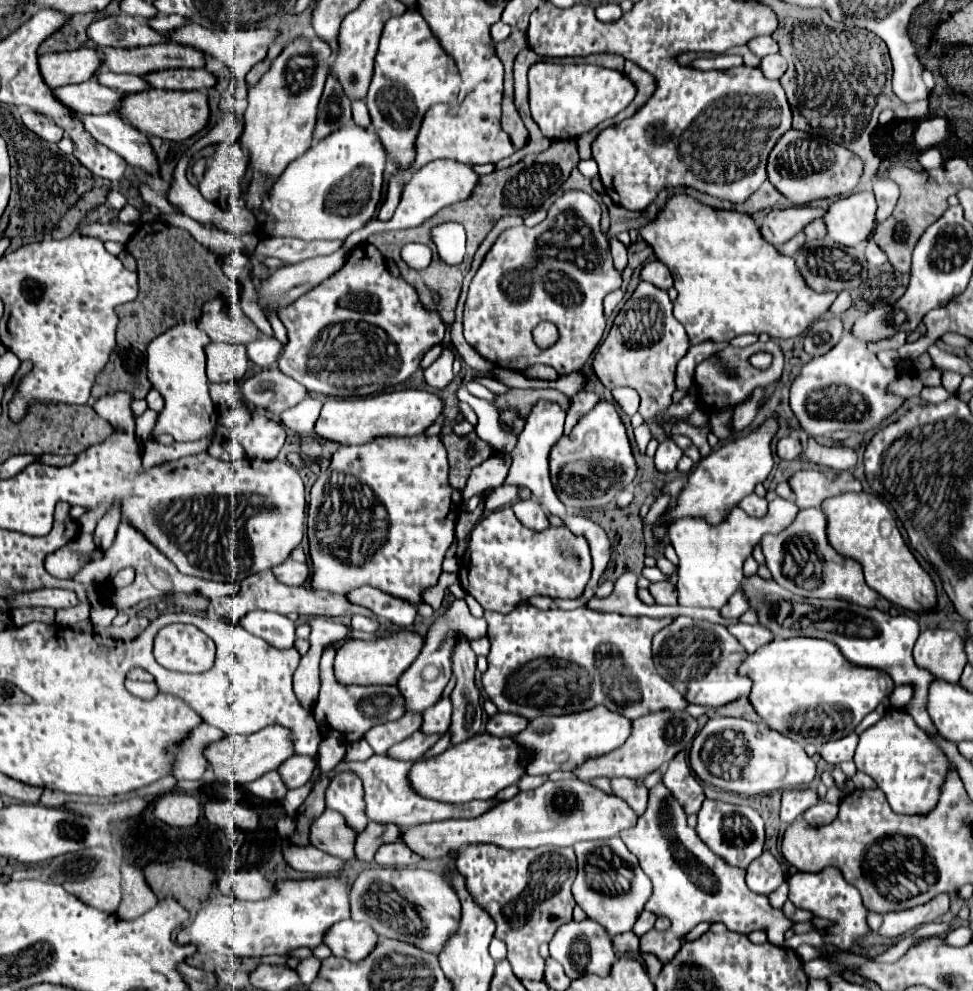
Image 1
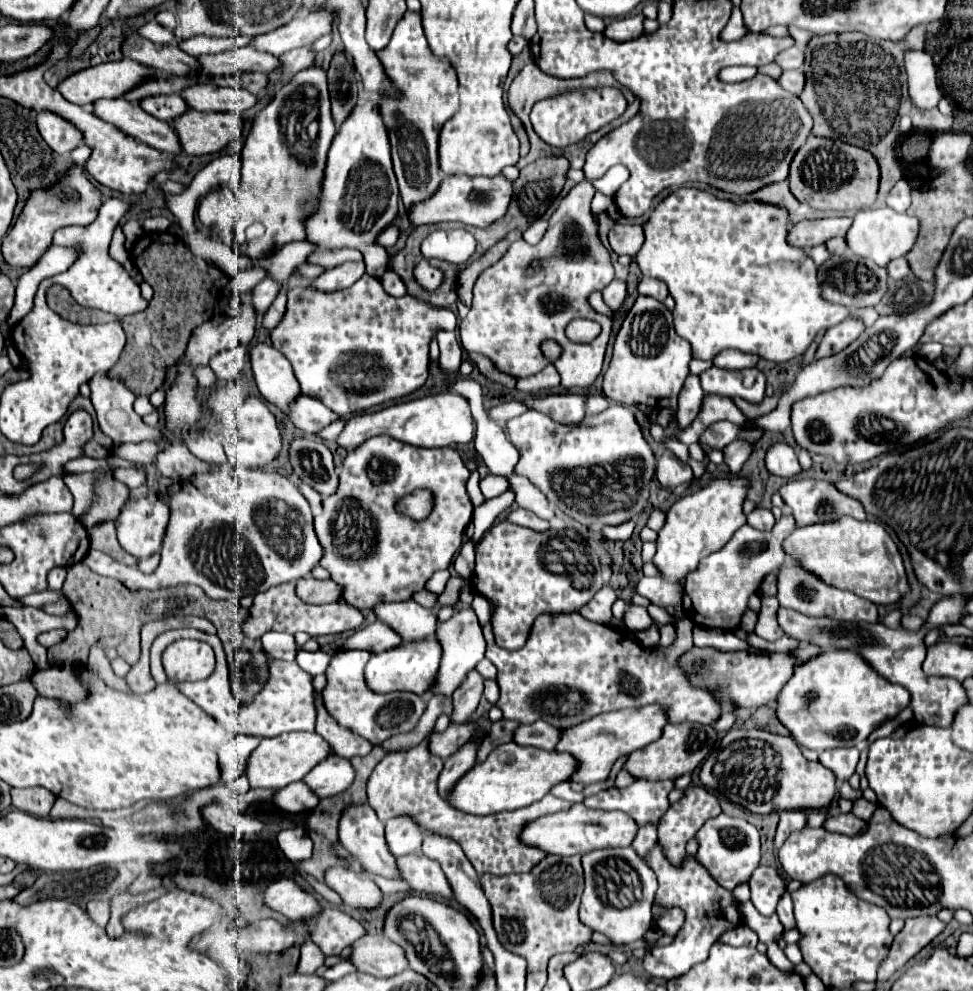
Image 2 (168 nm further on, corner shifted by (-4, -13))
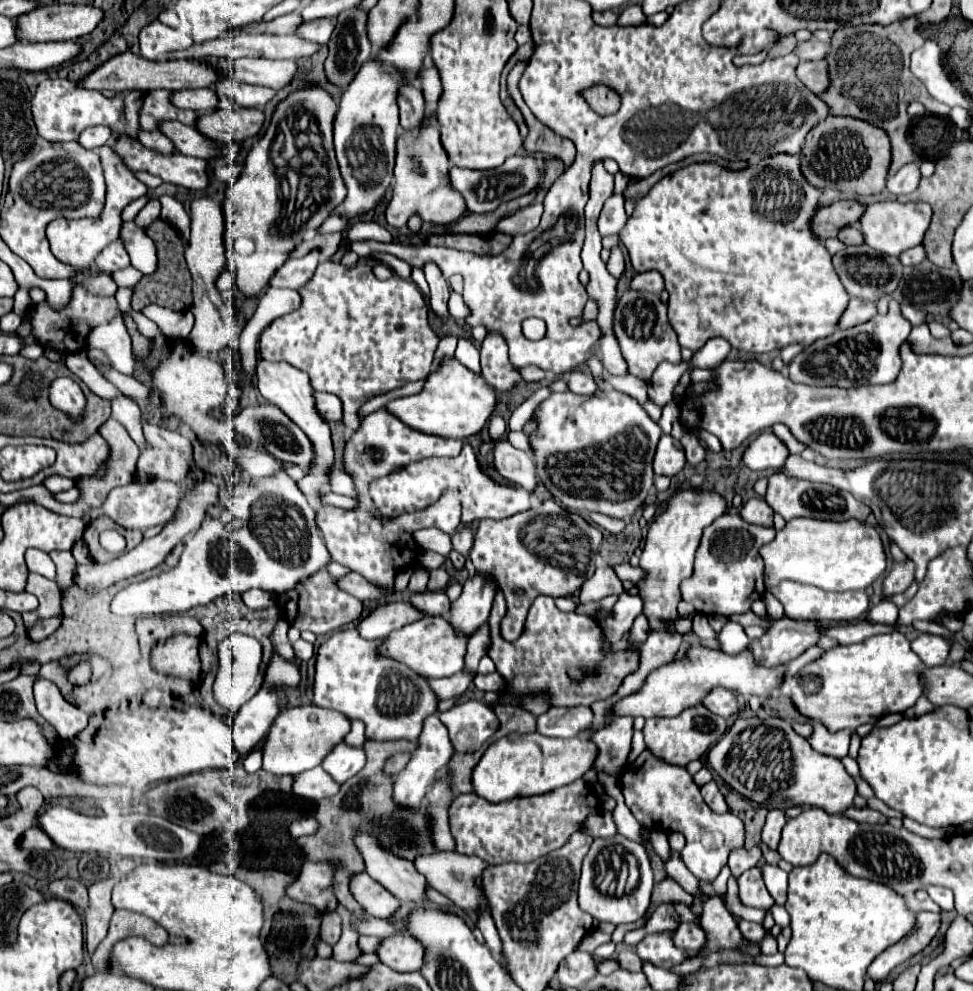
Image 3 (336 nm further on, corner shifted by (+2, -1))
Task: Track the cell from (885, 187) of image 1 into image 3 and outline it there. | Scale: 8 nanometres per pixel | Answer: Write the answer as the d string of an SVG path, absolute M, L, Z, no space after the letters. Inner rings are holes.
M911 162L911 164L905 164L895 176L891 176L887 180L887 190L893 192L893 194L897 194L897 196L899 194L911 194L913 190L917 190L919 180L921 180L919 164Z

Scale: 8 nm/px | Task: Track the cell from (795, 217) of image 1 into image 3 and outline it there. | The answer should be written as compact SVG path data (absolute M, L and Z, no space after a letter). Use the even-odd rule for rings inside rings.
M851 200L851 202L835 202L831 206L819 208L813 218L813 230L819 238L835 238L837 232L845 226L857 224L865 212L865 204Z

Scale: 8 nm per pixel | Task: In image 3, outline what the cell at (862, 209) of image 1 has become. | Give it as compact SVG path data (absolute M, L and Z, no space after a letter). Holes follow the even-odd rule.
M895 200L889 202L875 202L869 204L863 218L861 218L861 230L865 234L865 244L873 250L879 250L881 254L899 256L901 252L919 246L923 242L923 236L931 222L931 206L925 202L915 204L901 204Z

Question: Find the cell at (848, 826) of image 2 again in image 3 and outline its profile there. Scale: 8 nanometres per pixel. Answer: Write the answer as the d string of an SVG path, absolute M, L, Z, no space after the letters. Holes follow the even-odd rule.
M851 806L849 810L845 810L845 816L853 818L857 822L869 822L869 824L885 824L887 822L887 818L881 812L871 810L871 808L853 808Z

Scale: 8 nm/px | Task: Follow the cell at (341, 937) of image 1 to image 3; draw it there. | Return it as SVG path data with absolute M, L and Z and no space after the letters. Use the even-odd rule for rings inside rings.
M393 936L385 938L377 950L377 956L383 964L397 972L421 970L425 962L425 950L419 940L411 936Z

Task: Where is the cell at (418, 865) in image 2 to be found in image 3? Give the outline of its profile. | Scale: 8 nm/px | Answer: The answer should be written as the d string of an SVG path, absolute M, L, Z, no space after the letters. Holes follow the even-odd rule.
M437 852L433 856L415 858L415 868L427 878L427 882L437 892L451 898L455 902L455 906L465 910L465 912L489 910L489 900L487 900L483 888L479 886L479 878L481 878L481 874L487 866L489 864L485 860L481 860L479 856L463 856L463 854L457 854L457 852Z

